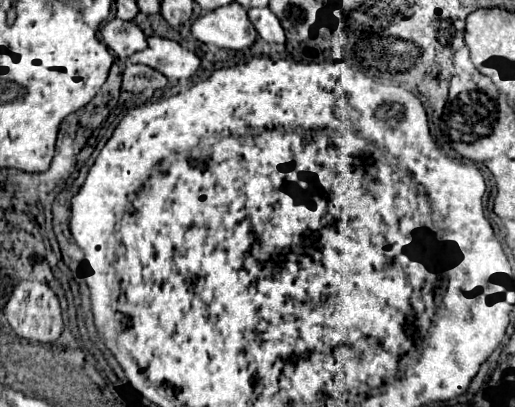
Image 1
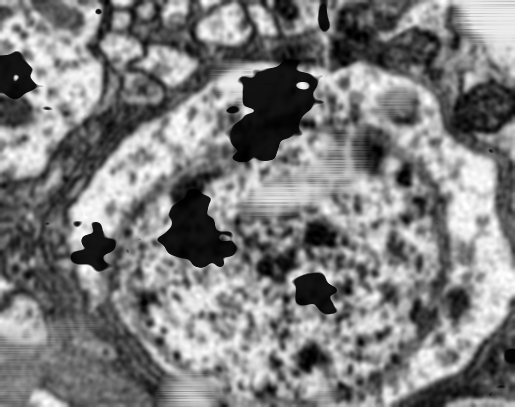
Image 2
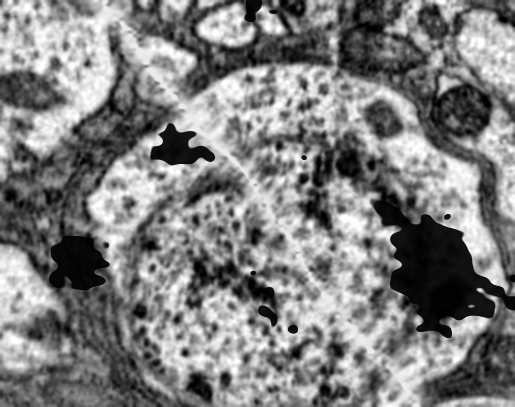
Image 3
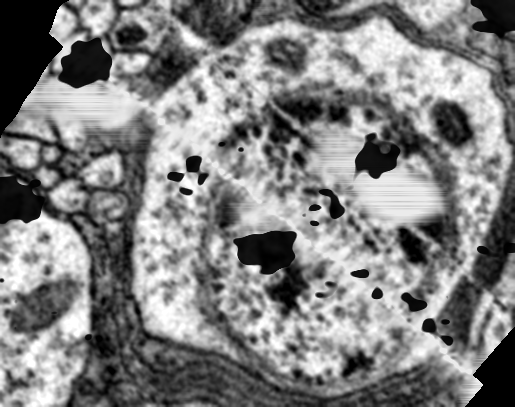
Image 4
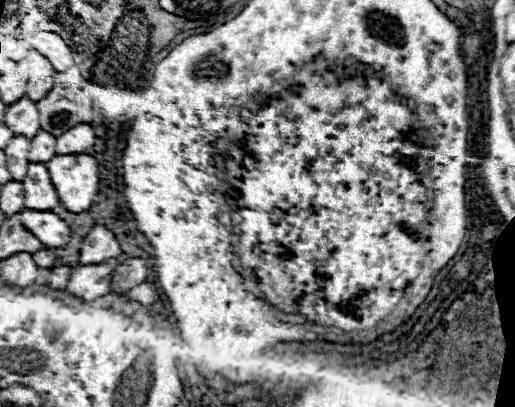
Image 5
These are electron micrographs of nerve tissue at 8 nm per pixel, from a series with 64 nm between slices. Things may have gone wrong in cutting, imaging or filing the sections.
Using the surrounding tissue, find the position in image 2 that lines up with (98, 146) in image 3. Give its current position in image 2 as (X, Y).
(89, 156)

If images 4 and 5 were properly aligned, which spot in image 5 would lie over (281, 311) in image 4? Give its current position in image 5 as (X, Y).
(321, 287)

